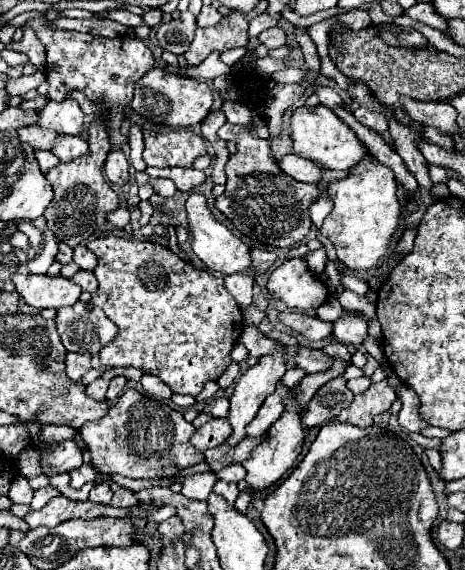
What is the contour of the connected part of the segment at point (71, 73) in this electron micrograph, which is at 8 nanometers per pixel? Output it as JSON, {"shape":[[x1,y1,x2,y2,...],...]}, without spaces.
{"shape":[[44,18,28,20,26,26,34,30,34,34,44,44,48,54,46,80,50,84,48,88,50,100,66,100,66,92,76,88,84,92,90,100,102,98,108,108,120,106,126,114,136,80,140,80,148,70,154,68,152,52,140,38,118,36,108,40,94,34,58,30,58,28,52,28,50,22]]}

